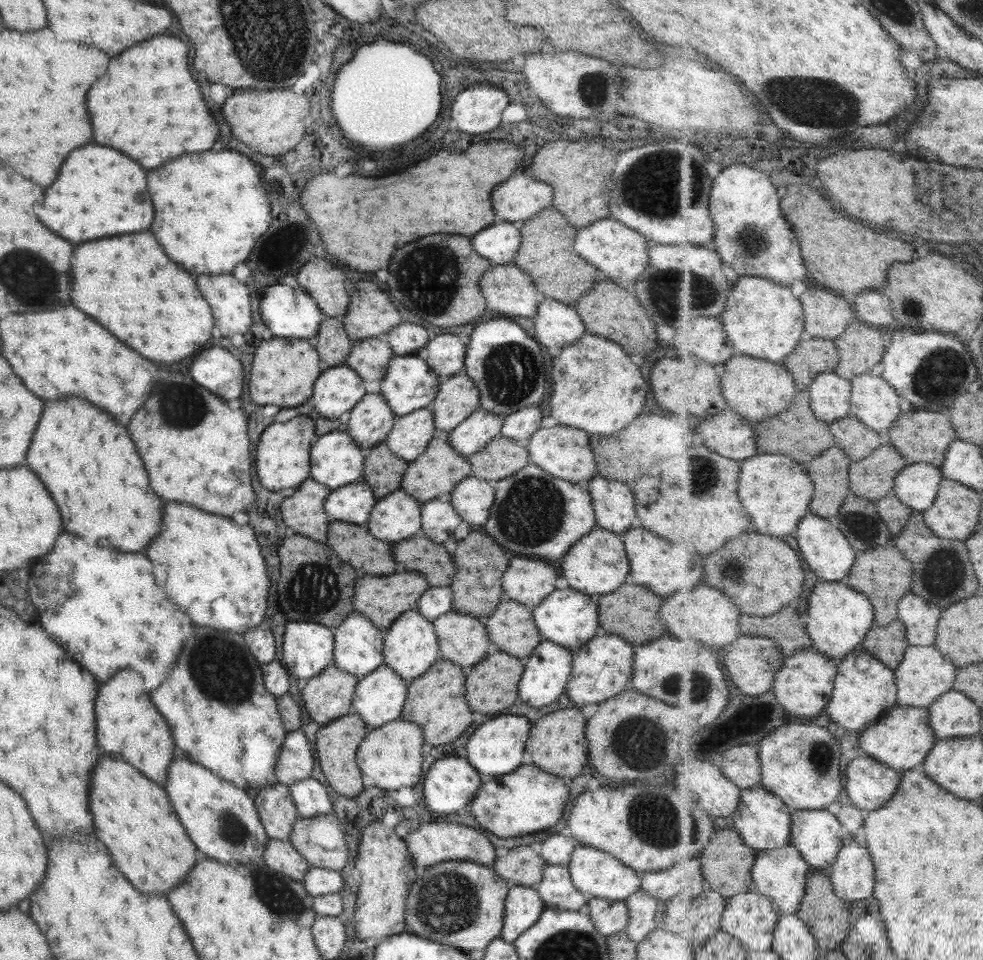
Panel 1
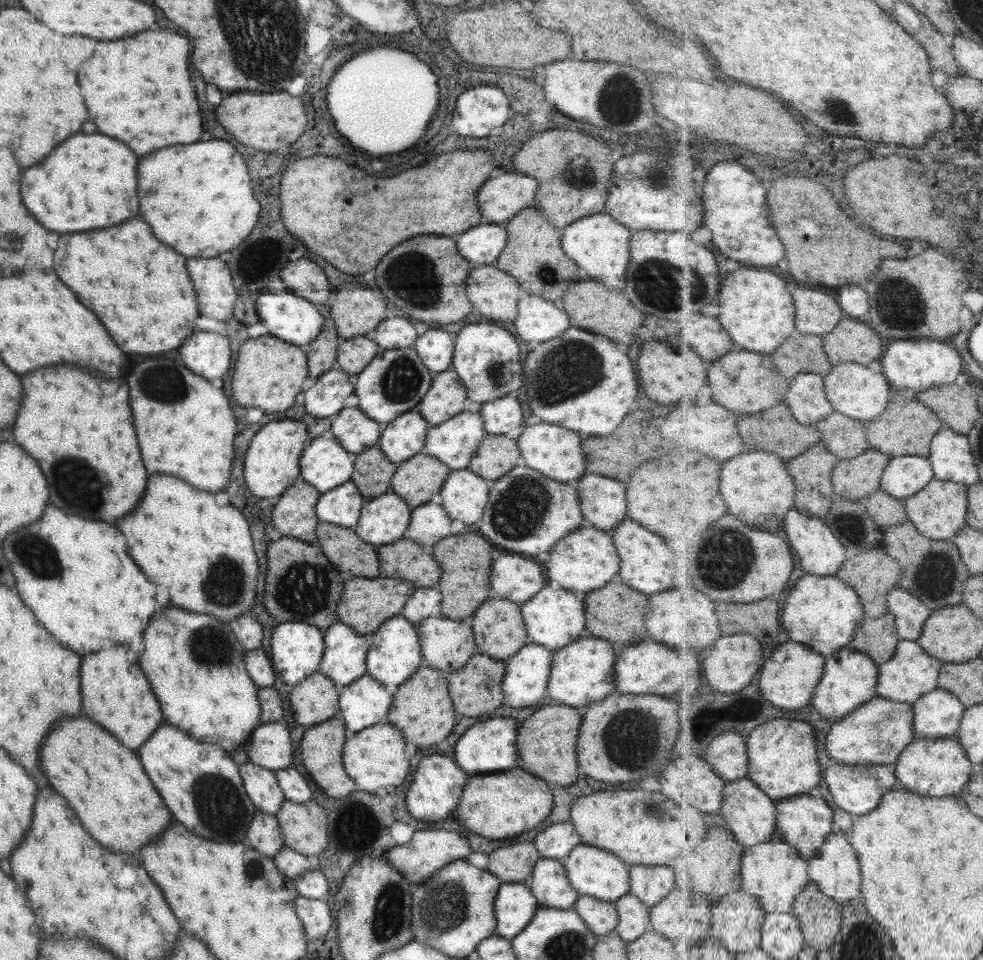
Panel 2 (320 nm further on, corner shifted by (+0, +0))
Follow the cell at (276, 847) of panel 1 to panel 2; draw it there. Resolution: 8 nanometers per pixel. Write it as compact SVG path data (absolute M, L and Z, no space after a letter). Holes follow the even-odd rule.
M256 810L246 832L246 844L259 854L272 858L276 850L284 845L277 819Z

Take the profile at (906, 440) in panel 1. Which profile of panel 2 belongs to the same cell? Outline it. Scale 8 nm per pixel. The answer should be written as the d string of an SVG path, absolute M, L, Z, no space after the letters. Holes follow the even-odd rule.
M907 397L892 398L891 404L881 417L869 422L864 421L864 425L871 449L878 450L890 457L919 455L925 458L930 456L930 446L935 434L947 427L934 410L917 399L912 400Z

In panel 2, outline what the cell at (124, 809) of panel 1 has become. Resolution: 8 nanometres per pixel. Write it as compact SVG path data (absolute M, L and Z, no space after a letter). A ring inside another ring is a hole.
M83 716L55 721L51 732L43 738L39 748L39 772L45 776L51 788L69 802L71 810L77 814L81 826L89 832L89 836L113 852L133 852L149 840L157 838L163 828L169 826L169 810L163 806L159 794L151 786L135 754L123 748L111 734L107 734Z

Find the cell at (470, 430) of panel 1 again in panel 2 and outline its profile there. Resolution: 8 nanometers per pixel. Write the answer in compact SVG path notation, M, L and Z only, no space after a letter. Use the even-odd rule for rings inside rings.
M462 410L459 414L448 418L445 422L428 427L420 453L436 458L450 470L467 469L471 456L473 456L485 435L479 413Z

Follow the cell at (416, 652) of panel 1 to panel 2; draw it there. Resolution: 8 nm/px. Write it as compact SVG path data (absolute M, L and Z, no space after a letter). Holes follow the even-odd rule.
M400 614L382 622L379 628L367 637L367 641L366 674L385 688L387 686L397 688L415 672L418 666L423 665L420 646L416 637L416 627L407 622Z

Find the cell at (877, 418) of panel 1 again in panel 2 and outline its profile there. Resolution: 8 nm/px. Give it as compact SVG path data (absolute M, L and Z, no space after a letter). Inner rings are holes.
M845 362L834 366L832 371L825 377L826 393L837 412L860 421L870 421L881 417L891 404L893 386L889 384L885 376L882 372L877 373L869 370L863 364Z

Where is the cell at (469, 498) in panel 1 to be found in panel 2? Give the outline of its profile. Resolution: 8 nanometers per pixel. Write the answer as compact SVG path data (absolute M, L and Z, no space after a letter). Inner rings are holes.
M469 469L450 470L438 492L447 518L475 524L486 507L489 485Z

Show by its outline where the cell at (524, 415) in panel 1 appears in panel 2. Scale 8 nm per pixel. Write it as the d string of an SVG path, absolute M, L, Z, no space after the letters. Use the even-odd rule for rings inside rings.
M516 392L507 393L491 402L480 403L475 411L479 413L483 430L488 435L506 436L523 422Z

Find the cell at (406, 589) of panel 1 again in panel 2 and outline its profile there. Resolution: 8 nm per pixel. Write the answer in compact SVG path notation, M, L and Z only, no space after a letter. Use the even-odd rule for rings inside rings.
M351 578L343 586L343 594L336 608L336 620L350 626L357 634L368 637L382 622L400 614L405 600L413 594L411 582L401 578Z

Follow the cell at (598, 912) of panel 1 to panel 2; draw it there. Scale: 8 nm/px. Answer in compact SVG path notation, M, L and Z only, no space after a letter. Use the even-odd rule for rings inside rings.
M587 895L578 897L574 902L573 911L596 937L613 931L617 922L613 902L600 901Z

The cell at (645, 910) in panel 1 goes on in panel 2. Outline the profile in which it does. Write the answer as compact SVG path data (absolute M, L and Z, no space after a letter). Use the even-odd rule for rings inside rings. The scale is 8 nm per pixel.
M628 892L613 902L613 905L617 914L614 931L625 943L633 942L649 926L649 907Z

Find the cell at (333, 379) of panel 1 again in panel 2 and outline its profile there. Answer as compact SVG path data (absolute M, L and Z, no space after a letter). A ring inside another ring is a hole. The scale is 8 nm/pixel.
M329 369L305 392L304 411L317 418L335 416L343 408L343 400L352 392L352 376L339 369Z

